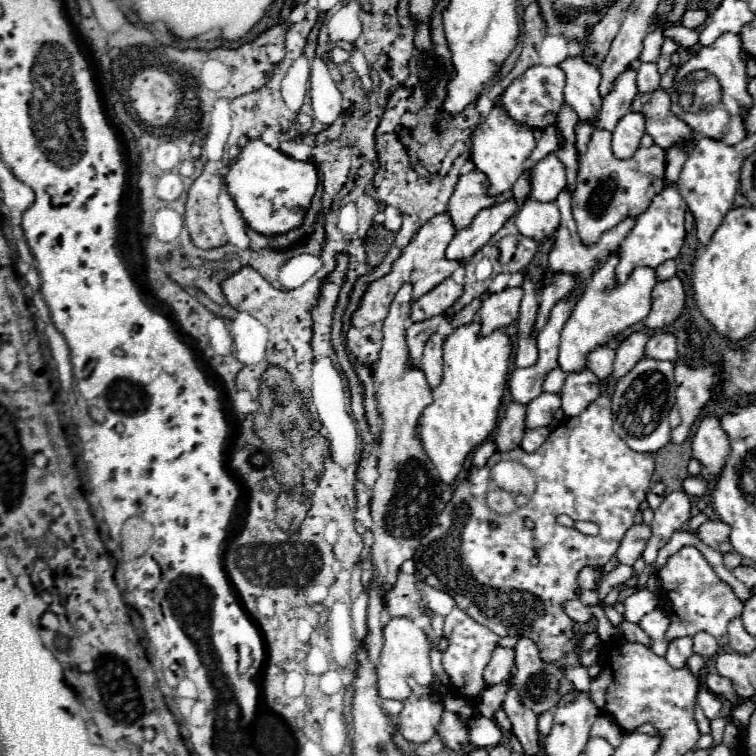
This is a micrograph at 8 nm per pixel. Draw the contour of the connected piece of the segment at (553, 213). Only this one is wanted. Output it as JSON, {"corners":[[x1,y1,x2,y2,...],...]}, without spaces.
{"corners":[[530,198,520,206,516,214,516,226,520,234,536,242,546,242,548,238,554,238,558,224,560,224,560,210,556,202,542,204]]}

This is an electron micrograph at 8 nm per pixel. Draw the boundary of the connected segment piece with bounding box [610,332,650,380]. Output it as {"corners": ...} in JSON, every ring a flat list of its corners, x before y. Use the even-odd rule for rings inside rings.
{"corners":[[632,332,616,350,616,362,614,362,614,372,610,376,610,380,618,380,622,378,626,372,630,372,636,362,640,362,644,358,644,348,646,342,650,340,650,334,646,332]]}

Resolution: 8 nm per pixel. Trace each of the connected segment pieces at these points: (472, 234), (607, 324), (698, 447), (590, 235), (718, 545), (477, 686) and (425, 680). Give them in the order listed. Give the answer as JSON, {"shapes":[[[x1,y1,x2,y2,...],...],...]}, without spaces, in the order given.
{"shapes":[[[516,198,480,210,470,222,470,226,456,232,454,240,446,250,446,256,454,260,468,260,516,214,516,210,518,210]],[[612,254,598,266,592,280,588,280,588,284,586,284,582,298,574,306,568,322,564,324,558,366,568,374,580,372,586,368,586,354,590,350,606,344,618,332,630,328,632,324,644,320,650,314,650,308,652,308,650,296,658,282,656,270,648,268,648,266,638,266,632,270,632,274,628,276,626,282,618,282,618,278,616,278,618,262,620,262,620,254]],[[712,416,702,418,692,434,694,458,698,458,712,476,720,478,726,466,726,456,730,456,730,452,732,452,730,438,722,430,720,422]],[[596,128,592,138,580,156,578,170,578,192,572,196,572,212,578,224,578,234,586,246,592,246,600,240,600,236,614,228,622,218,642,214,652,198,664,188,664,170,666,170,666,154,662,148,652,144,650,148,640,146,632,158,620,160,612,154,610,132]],[[706,522,698,528,698,536,702,538,702,542,706,542,710,548,726,554,726,552,734,552,732,544,730,544,730,526,726,522]],[[454,608,446,620,444,620,444,636,448,638,448,648,444,650,442,656,442,666,444,672,450,678,450,686,458,690,458,694,462,698,466,698,468,702,476,702,478,696,482,694,482,690,486,688,484,682,484,670,490,662,490,654,498,644,498,636,494,632,490,632,486,626,474,622,472,618,468,618,460,608]],[[390,618,384,628,384,648,378,662,378,692,382,698,406,700,412,692,408,680,414,678,416,684,434,684,434,670,430,666,430,640,426,632,410,618]]]}

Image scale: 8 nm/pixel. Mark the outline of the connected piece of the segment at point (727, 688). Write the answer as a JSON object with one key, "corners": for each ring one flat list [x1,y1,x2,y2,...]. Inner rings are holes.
{"corners":[[708,674,708,688,710,688,710,692,716,694,716,696,718,696,718,694,726,694,732,702,738,700,738,696,734,694,734,688,732,688,730,680,726,680,726,678,718,676,718,674]]}

